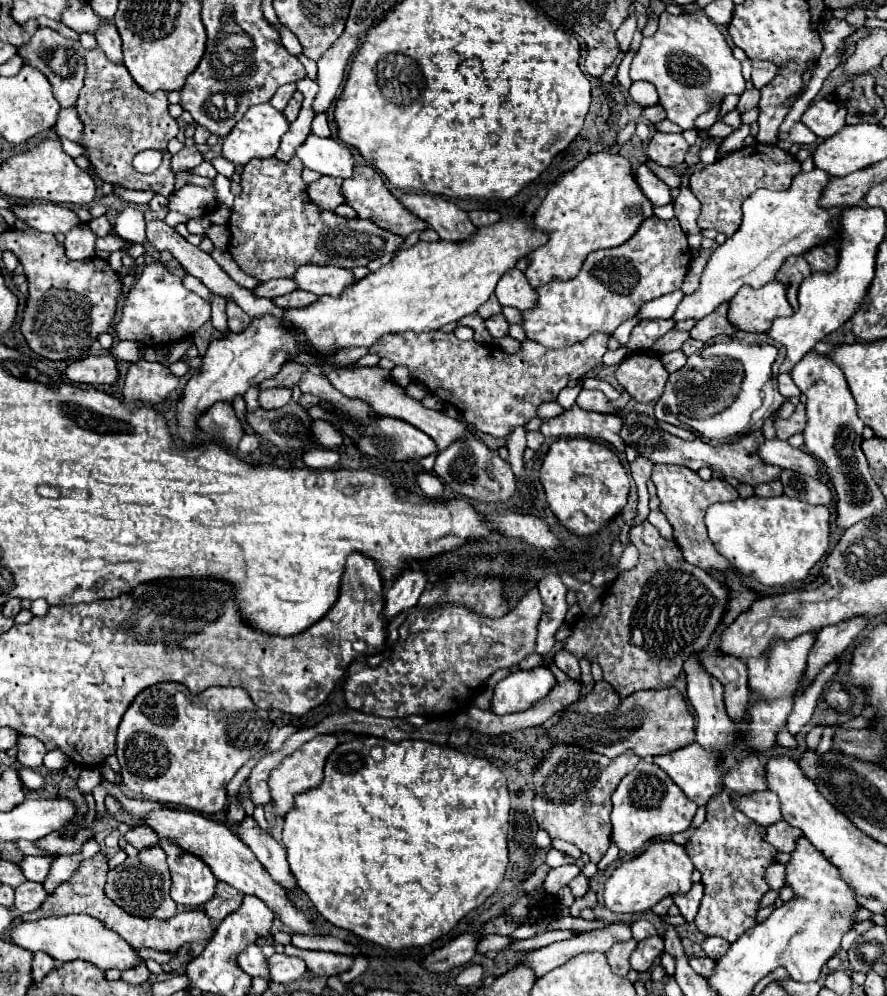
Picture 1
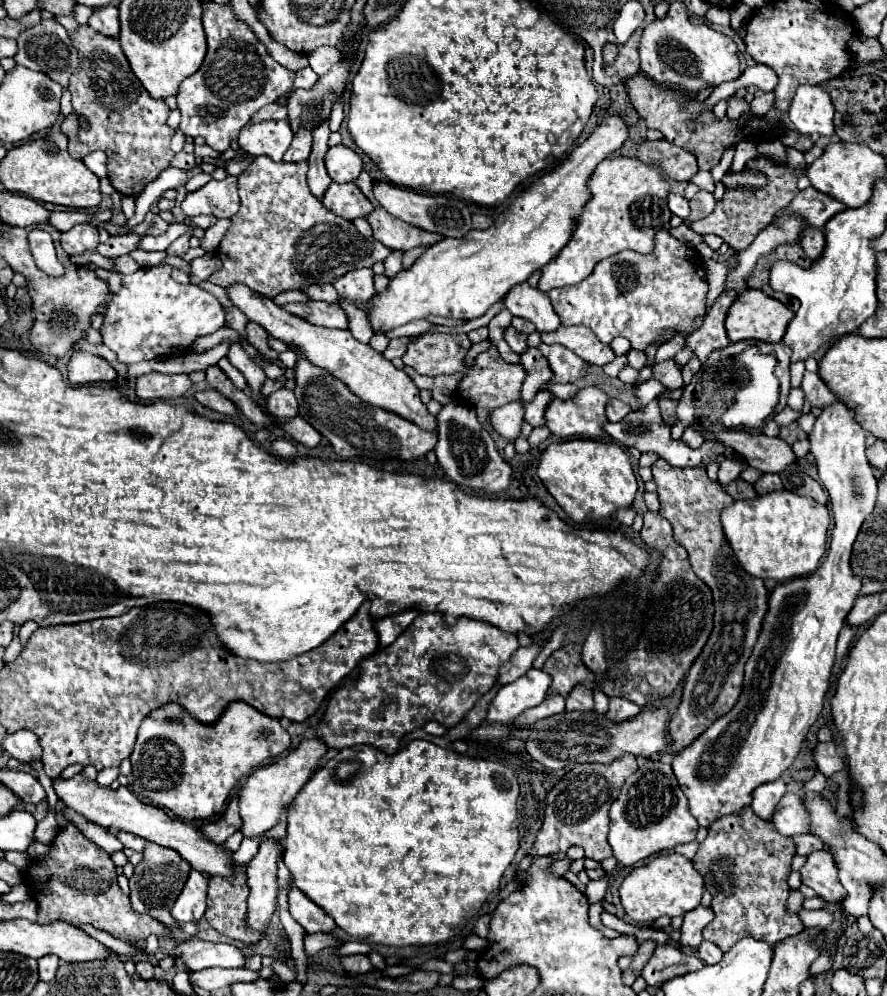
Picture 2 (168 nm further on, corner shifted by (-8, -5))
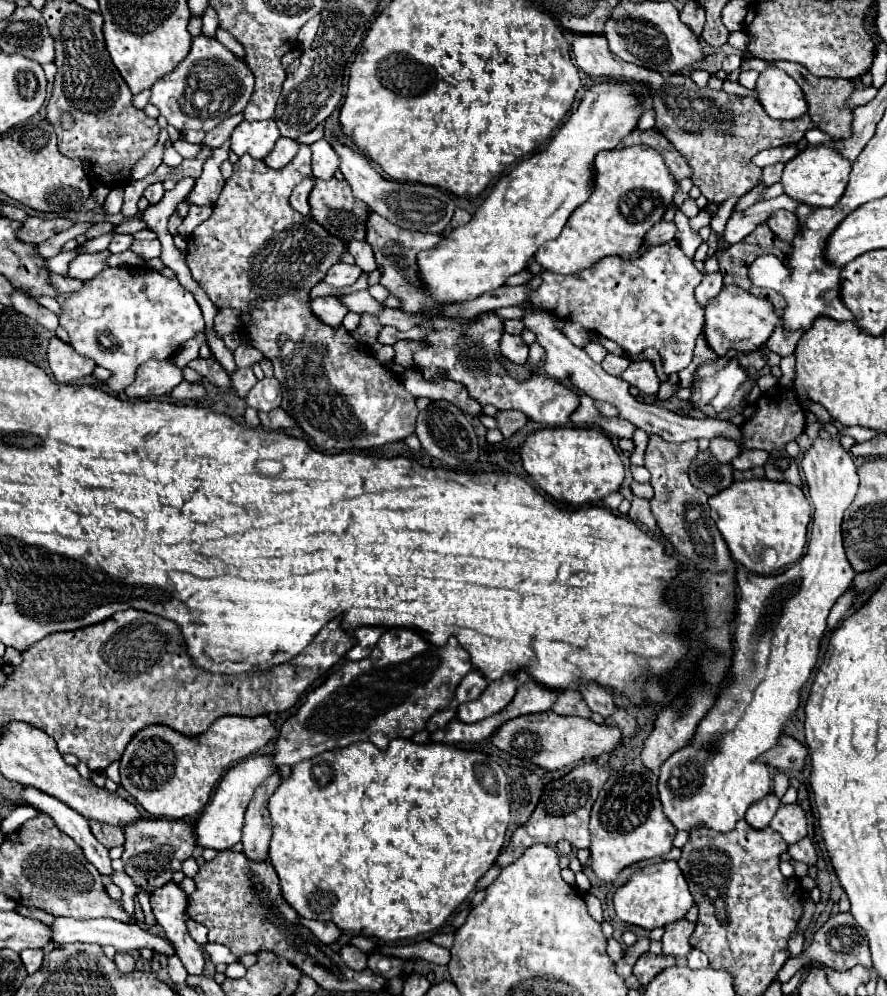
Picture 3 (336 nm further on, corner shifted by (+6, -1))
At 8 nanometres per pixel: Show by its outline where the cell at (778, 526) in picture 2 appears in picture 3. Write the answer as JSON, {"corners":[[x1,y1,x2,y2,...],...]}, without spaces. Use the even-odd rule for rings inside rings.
{"corners":[[744,479,708,499,712,519,722,533,732,557,758,575,772,575,802,559,810,503,802,489,786,481]]}

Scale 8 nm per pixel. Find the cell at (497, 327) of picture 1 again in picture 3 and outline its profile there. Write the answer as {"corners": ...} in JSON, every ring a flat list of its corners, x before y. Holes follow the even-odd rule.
{"corners":[[504,333,502,341,500,341,500,351,506,359,510,359,516,365,526,365,526,361,528,361,528,345,524,343,524,339,520,335]]}

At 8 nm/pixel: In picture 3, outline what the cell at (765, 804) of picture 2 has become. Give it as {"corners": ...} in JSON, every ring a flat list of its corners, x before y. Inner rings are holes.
{"corners":[[772,793,772,795,766,795,766,799,754,803,754,807,750,807,750,811,746,811,746,821,750,827,754,829,764,829,768,827,768,823,772,821,772,817,776,815,780,807,780,799]]}

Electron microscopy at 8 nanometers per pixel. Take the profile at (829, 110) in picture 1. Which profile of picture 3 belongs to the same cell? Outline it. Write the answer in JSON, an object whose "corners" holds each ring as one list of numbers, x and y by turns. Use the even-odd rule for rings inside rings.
{"corners":[[764,69,754,91,758,93,758,103,772,119,798,119,806,113,802,89,782,69]]}

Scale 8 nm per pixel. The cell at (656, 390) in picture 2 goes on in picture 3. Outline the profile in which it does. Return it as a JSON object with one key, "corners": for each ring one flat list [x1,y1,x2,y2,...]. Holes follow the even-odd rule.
{"corners":[[670,241,670,243,666,243,666,245,652,247,646,255,642,255,642,257,638,257,638,259,628,259,628,261,624,261,624,259,620,259,620,257,606,257,606,259,600,259,600,263,594,265,592,269,578,271,578,273,572,273,572,275,560,275,560,273,554,273,554,271,542,271,542,285,532,293,532,301,530,301,530,303,532,303,532,305,540,305,542,309,546,309,548,313,552,313,552,315,556,315,556,317,560,317,560,319,576,321,576,323,580,323,584,329,588,329,588,331,592,331,592,333,596,333,596,335,602,335,602,337,608,337,608,339,616,341,628,355,642,353,646,347,656,347,658,353,660,353,660,357,664,359,664,371,666,371,668,375,672,375,672,373,678,373,678,371,682,371,684,367,690,365,690,361,692,361,692,351,694,351,694,345,696,345,696,337,702,333,704,323,706,323,706,319,704,319,704,307,702,307,702,305,696,301,696,297,694,297,694,289,696,289,696,285,702,281,702,277,704,277,704,275,694,267,694,261,682,253,682,249,678,247,678,243]]}

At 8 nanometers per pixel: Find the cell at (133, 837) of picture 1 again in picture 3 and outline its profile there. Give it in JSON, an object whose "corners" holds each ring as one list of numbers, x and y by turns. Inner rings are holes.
{"corners":[[90,821,90,827,92,827,94,837,98,837,100,843,106,845,108,849,112,849,116,845,124,845,124,831,120,827,98,823,98,821]]}

